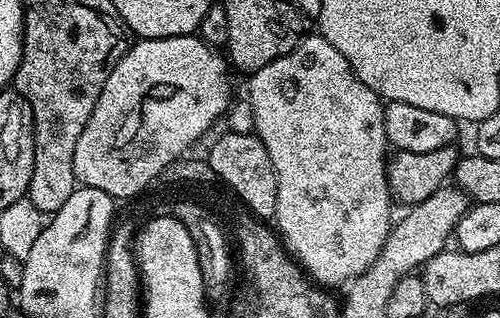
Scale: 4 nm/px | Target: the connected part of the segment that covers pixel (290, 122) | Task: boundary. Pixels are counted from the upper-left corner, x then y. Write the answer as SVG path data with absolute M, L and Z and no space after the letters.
M321 33L306 35L295 42L284 57L268 61L264 69L249 76L246 95L250 98L253 134L268 149L276 169L276 213L273 222L289 254L319 285L349 284L376 261L390 236L392 196L386 180L388 144L384 133L383 100L348 65L344 53Z

